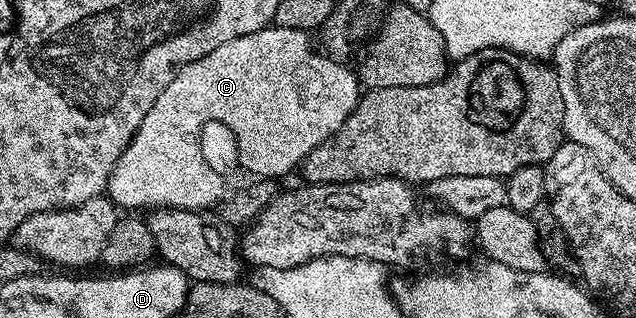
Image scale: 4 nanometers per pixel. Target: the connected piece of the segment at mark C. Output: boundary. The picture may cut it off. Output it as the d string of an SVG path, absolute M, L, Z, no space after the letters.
M277 26L261 28L252 34L232 38L232 42L224 42L224 46L216 46L216 50L212 50L212 54L204 54L204 58L184 66L176 74L176 78L172 78L172 82L168 82L168 86L164 86L164 94L160 94L160 98L156 98L156 102L152 102L152 110L148 110L148 114L144 114L144 122L140 122L140 130L136 130L132 142L126 147L124 154L114 167L108 185L109 199L113 200L115 205L122 210L179 208L189 212L200 212L221 205L222 201L228 199L232 194L229 178L224 173L218 172L218 168L242 167L250 178L272 181L285 178L293 173L302 161L308 158L308 154L312 154L312 150L316 150L327 138L336 135L346 125L360 99L360 91L358 92L360 81L357 75L347 65L336 63L333 58L319 50L315 41L313 44L310 39L312 36L309 32Z

